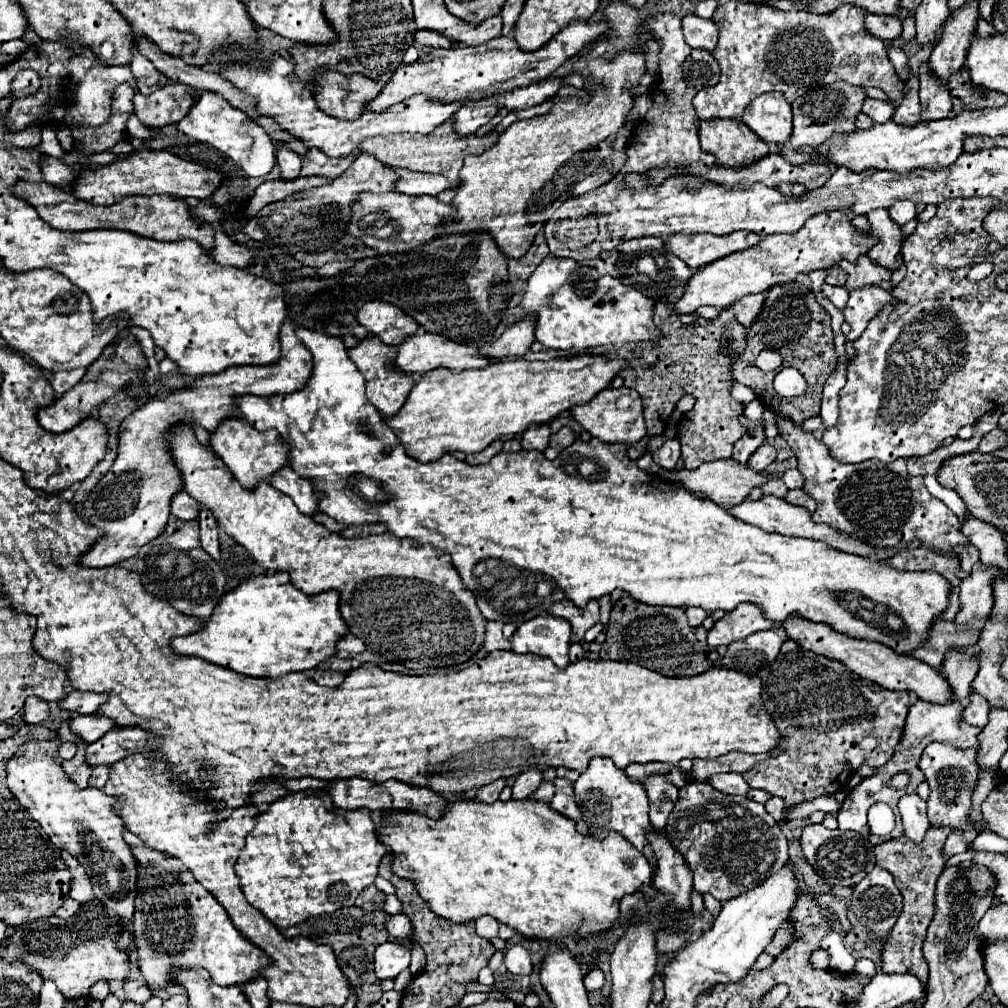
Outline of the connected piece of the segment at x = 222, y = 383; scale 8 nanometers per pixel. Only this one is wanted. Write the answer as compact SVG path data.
M288 322L280 328L280 342L282 342L282 356L278 360L278 364L274 366L232 366L226 368L220 374L206 374L198 380L194 380L188 388L184 390L174 390L172 394L168 394L166 398L158 400L158 398L150 398L150 402L142 404L136 412L132 412L122 424L120 424L120 440L118 440L118 456L112 464L112 470L108 470L108 474L104 474L100 478L100 482L88 492L84 504L82 504L82 516L88 524L104 530L104 536L96 540L96 544L84 554L84 558L80 558L80 566L96 566L96 568L104 568L104 566L114 566L126 558L132 558L138 554L138 550L148 544L152 538L156 538L158 534L162 534L166 520L170 516L170 500L172 496L182 488L182 480L180 480L180 472L176 472L178 468L174 466L168 448L164 444L164 434L172 424L178 422L186 422L186 424L200 424L204 426L208 432L214 432L214 428L228 416L238 416L238 408L234 402L234 396L242 396L242 394L256 394L256 396L272 396L272 394L286 394L286 392L294 392L298 388L302 388L308 382L308 376L312 372L312 354L306 350L306 346L298 340L298 336L294 334L294 324Z

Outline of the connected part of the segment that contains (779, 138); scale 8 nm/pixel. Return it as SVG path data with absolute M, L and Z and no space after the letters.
M766 92L748 104L742 122L764 142L782 144L792 134L792 108L780 92Z

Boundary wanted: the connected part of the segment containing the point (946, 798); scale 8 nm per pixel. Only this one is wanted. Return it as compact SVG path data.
M932 742L924 748L924 754L918 762L920 770L926 774L926 780L930 784L930 798L928 798L928 820L930 824L936 824L936 828L950 828L950 830L974 830L978 828L980 832L986 832L990 830L988 828L988 822L986 820L980 820L980 822L972 822L968 812L972 808L972 792L974 788L978 786L978 760L976 760L976 754L978 750L958 750L954 748L952 744L938 744L938 742Z

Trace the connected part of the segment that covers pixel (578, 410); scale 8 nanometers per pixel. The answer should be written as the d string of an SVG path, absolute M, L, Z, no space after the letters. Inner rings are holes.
M604 388L590 402L586 402L582 406L574 406L572 416L582 424L582 428L586 432L590 432L594 438L598 438L604 444L624 444L624 446L638 444L646 436L646 424L644 424L644 416L642 416L640 398L636 394L630 394L634 398L634 404L630 410L622 412L622 410L616 410L616 406L614 406L614 402L620 394L622 394L622 390L618 390L618 388Z

